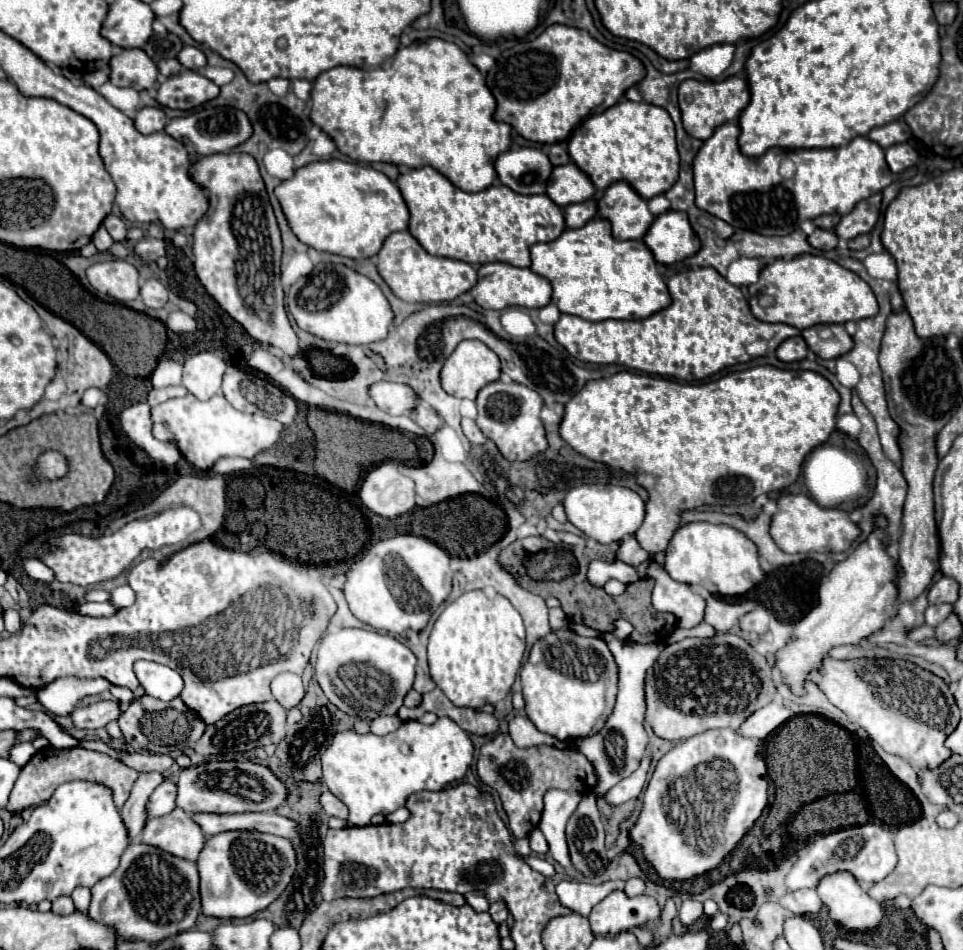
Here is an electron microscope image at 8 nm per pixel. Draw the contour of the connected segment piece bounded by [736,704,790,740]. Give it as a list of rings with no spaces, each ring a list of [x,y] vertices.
[[[768,704],[754,712],[746,722],[736,730],[740,736],[746,738],[758,738],[764,740],[768,734],[772,734],[776,728],[780,728],[790,718],[790,710],[786,706],[774,706]]]

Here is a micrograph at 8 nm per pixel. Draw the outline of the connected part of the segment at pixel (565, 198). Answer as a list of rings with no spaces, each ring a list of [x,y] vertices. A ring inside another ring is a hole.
[[[570,162],[554,168],[550,174],[550,184],[546,186],[546,194],[550,200],[554,200],[554,204],[564,208],[568,204],[590,200],[596,194],[596,188],[590,178]]]

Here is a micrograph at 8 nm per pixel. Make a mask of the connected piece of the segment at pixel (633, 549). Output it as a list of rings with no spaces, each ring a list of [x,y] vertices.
[[[630,536],[630,538],[624,538],[620,542],[620,548],[616,552],[616,558],[622,560],[622,562],[626,562],[626,564],[638,566],[638,564],[646,562],[650,558],[650,554],[638,544],[638,540],[634,536]]]

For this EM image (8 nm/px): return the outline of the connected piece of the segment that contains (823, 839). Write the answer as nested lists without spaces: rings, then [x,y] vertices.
[[[878,824],[852,826],[838,832],[830,832],[820,836],[812,844],[800,850],[798,860],[790,868],[786,876],[786,890],[794,892],[798,888],[816,888],[822,876],[830,876],[830,872],[850,872],[858,882],[878,882],[886,878],[896,866],[896,850],[892,842],[892,834]]]

